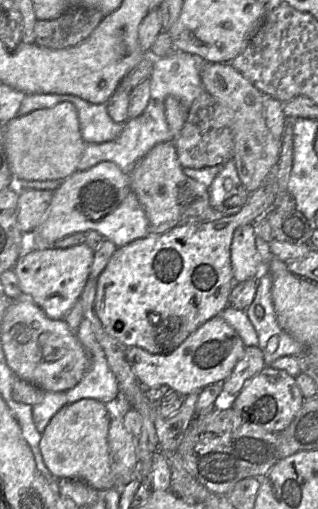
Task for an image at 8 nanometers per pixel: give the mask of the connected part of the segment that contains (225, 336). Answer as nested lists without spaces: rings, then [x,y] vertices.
[[[220,316],[205,322],[168,354],[150,354],[139,347],[127,347],[127,361],[144,388],[166,385],[180,396],[222,383],[243,355],[245,345],[237,332]]]

